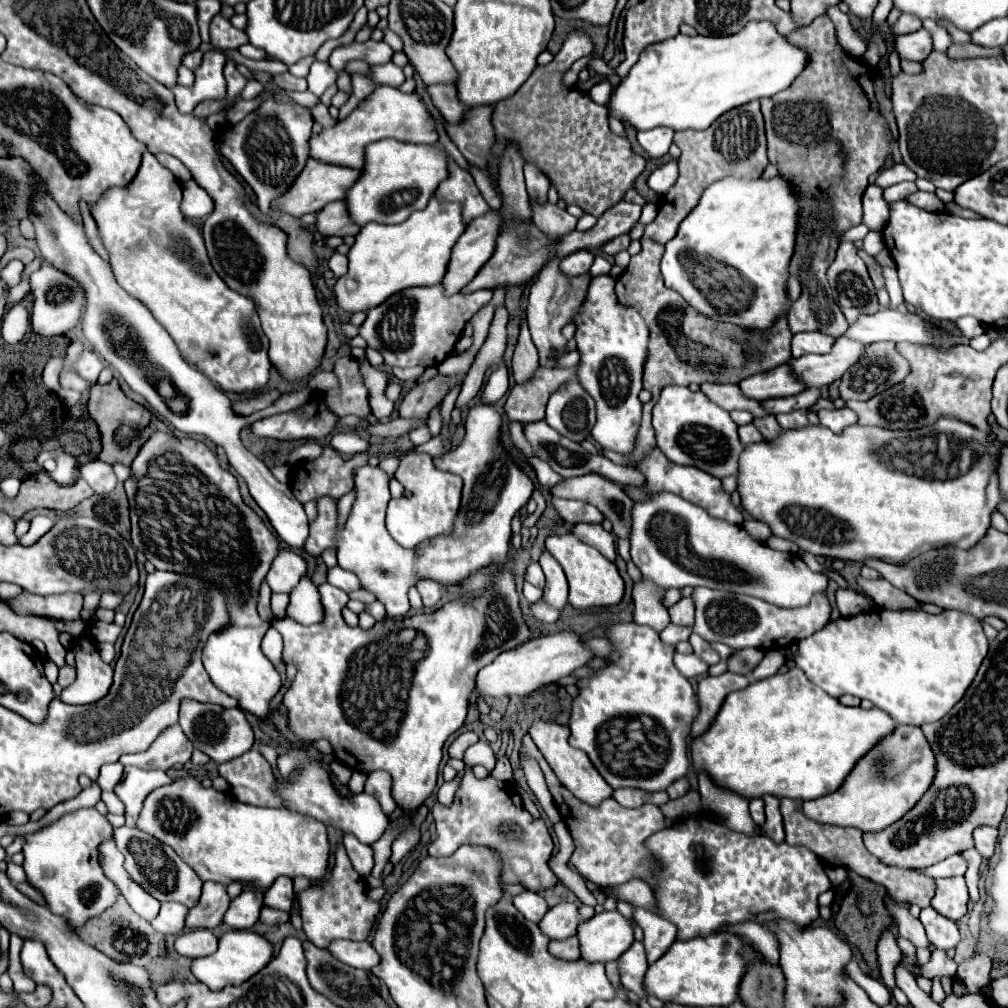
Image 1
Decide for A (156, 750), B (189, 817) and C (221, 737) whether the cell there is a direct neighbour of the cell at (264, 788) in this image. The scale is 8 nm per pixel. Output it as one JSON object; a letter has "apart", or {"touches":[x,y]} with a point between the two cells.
{"A":"apart","B":{"touches":[251,804]},"C":{"touches":[236,757]}}

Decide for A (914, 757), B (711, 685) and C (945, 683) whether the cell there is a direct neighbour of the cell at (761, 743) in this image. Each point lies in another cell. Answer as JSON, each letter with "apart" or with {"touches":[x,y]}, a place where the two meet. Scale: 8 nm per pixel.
{"A":{"touches":[851,768]},"B":{"touches":[719,709]},"C":{"touches":[815,683]}}

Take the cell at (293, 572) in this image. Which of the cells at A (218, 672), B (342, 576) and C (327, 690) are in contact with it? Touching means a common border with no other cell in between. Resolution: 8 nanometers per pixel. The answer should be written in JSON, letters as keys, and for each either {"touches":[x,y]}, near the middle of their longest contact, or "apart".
{"A":{"touches":[271,561]},"B":"apart","C":"apart"}

